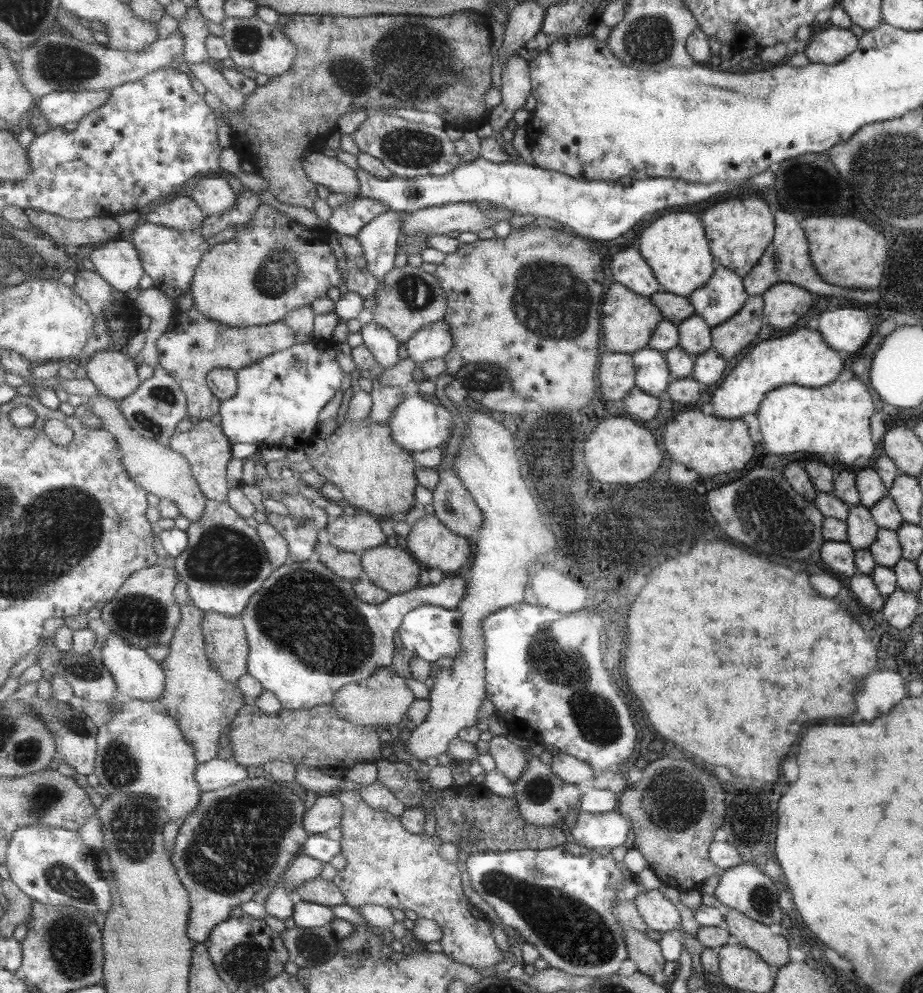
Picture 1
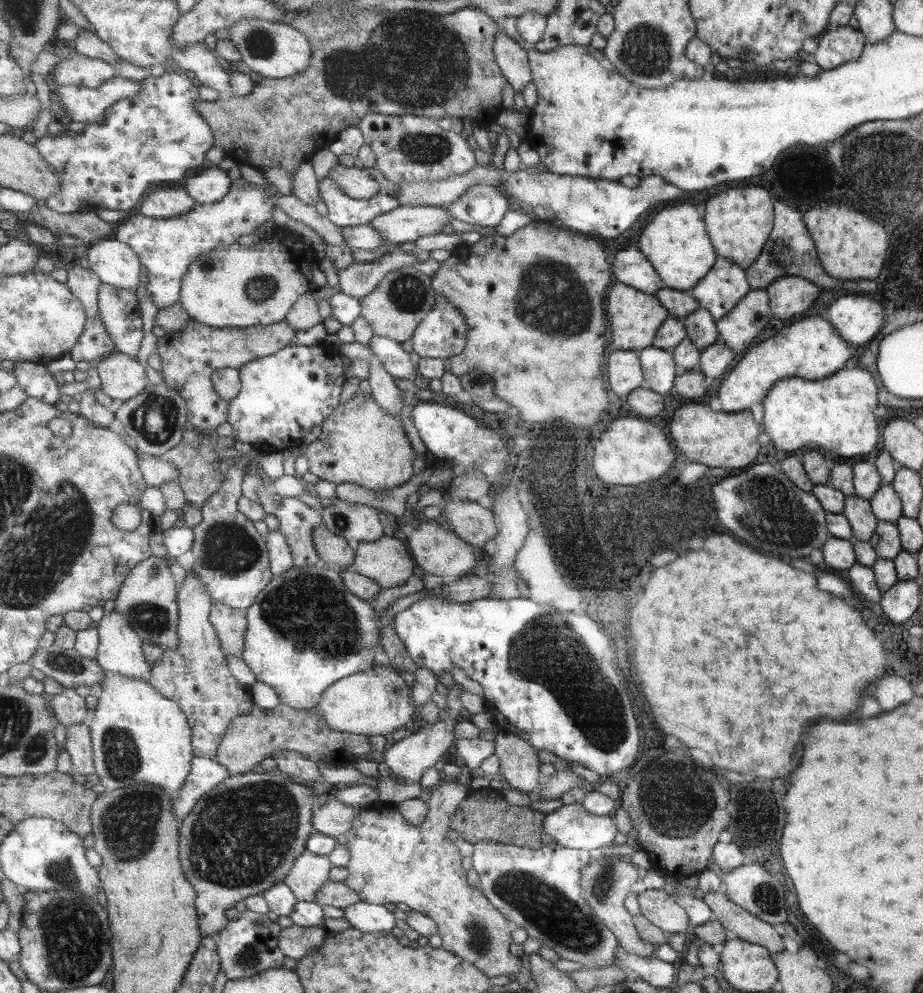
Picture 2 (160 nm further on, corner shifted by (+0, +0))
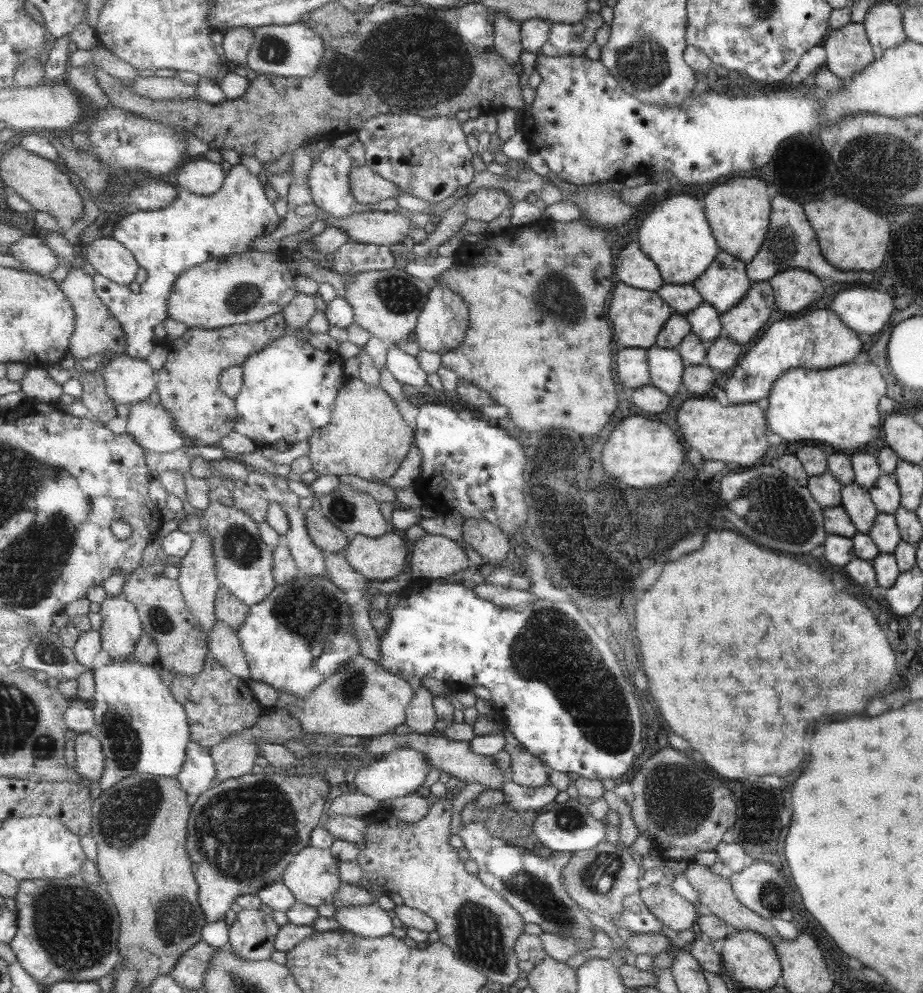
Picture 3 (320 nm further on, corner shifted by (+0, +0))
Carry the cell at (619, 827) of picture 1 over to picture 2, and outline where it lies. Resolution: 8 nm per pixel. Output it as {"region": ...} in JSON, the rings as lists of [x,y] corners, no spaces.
{"region":[[[572,803],[562,805],[558,809],[546,815],[544,820],[545,833],[548,833],[555,839],[555,843],[565,848],[600,853],[604,850],[614,848],[615,836],[619,834],[613,815],[597,816],[591,814],[584,803]]]}

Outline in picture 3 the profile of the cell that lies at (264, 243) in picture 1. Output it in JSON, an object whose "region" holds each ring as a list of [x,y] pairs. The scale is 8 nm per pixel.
{"region":[[[283,249],[273,254],[247,251],[186,270],[171,292],[169,318],[182,322],[188,329],[211,330],[262,321],[283,313],[298,295],[293,272],[287,263],[283,263],[284,252]]]}

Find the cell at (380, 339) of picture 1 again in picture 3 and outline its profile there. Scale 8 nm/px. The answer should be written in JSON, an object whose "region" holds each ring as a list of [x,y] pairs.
{"region":[[[393,344],[389,348],[388,363],[386,368],[395,376],[396,380],[402,384],[409,384],[416,389],[421,389],[427,384],[427,374],[421,368],[416,356],[406,354],[400,346]]]}

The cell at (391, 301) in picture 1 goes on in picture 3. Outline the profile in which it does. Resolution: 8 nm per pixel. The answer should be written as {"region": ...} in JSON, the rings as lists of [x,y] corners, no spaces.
{"region":[[[393,267],[389,270],[367,271],[353,275],[342,295],[353,307],[355,323],[368,330],[373,337],[385,339],[391,344],[399,344],[411,332],[415,332],[419,315],[429,300],[432,288],[432,281],[420,280],[404,268]]]}

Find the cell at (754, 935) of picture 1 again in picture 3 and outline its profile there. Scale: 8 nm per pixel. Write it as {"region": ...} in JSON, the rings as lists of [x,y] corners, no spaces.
{"region":[[[691,862],[682,873],[687,877],[691,886],[690,891],[697,893],[699,904],[707,906],[707,910],[711,914],[719,917],[726,924],[730,924],[736,931],[751,929],[753,932],[761,933],[764,937],[779,938],[768,920],[760,917],[758,913],[751,912],[751,909],[739,902],[727,878],[723,878],[723,876],[711,872],[709,867],[697,865],[695,862]]]}

